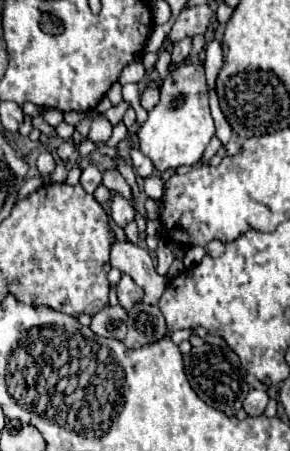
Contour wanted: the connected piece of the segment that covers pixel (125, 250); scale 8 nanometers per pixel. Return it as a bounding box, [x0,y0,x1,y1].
[111,240,167,304]

